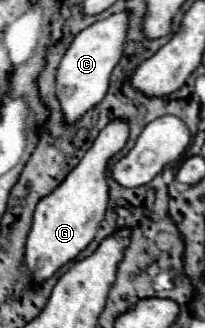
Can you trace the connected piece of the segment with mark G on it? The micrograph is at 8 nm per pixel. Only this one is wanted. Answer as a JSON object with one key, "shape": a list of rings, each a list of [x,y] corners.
{"shape":[[[112,119],[104,131],[96,137],[92,147],[86,151],[84,159],[70,171],[70,175],[44,199],[38,201],[34,211],[34,223],[28,233],[26,243],[26,265],[34,273],[34,281],[42,283],[52,277],[64,263],[76,259],[76,255],[90,245],[94,239],[100,221],[104,219],[106,205],[108,205],[108,181],[106,181],[106,167],[108,159],[114,157],[128,141],[130,127],[126,119]]]}

